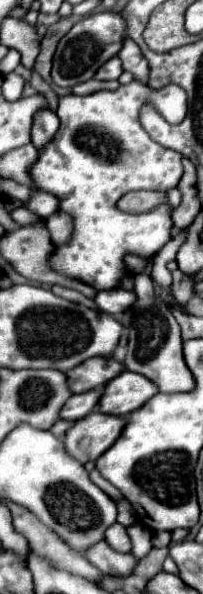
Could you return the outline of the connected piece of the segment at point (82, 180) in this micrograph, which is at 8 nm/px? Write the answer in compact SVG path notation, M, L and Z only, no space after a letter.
M139 80L119 86L113 92L101 90L87 96L75 96L75 94L63 96L59 100L59 110L61 110L59 132L43 150L39 150L39 160L31 168L35 186L43 192L57 194L57 198L61 200L59 208L73 214L75 220L73 240L69 244L57 246L55 252L51 254L53 268L69 278L79 278L87 284L93 284L99 290L115 288L119 284L119 278L127 274L123 262L123 256L127 252L141 254L143 258L151 258L171 240L169 206L159 206L145 214L127 214L115 206L117 200L131 190L171 190L179 184L183 174L183 164L181 164L183 156L151 140L139 122L139 110L149 96L155 96L155 92L147 90L147 86Z

